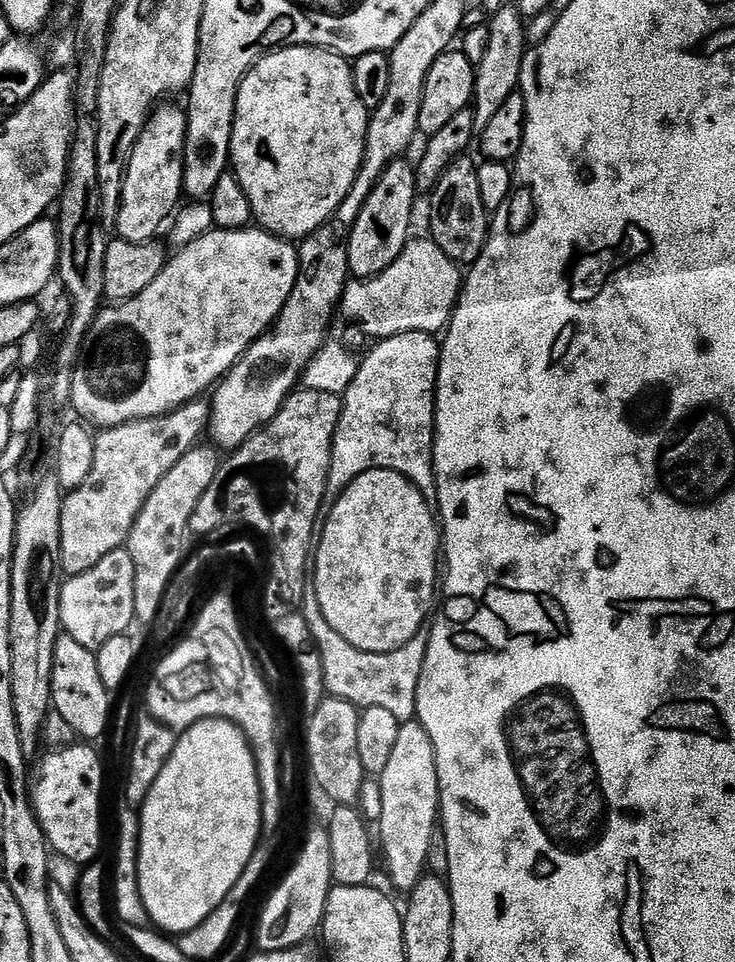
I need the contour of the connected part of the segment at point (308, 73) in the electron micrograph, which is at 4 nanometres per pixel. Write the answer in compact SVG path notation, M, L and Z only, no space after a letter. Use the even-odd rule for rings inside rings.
M294 44L277 48L252 65L236 95L231 167L250 198L255 223L266 232L303 241L332 219L354 186L368 145L370 110L358 98L352 65L331 48Z

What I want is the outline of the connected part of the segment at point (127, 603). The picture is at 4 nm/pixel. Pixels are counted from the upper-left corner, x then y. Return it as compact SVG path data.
M127 547L114 550L86 574L65 579L60 599L60 623L74 642L98 650L115 636L125 635L136 620L134 610L134 558Z

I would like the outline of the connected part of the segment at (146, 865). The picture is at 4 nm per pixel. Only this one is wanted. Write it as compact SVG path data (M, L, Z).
M203 720L195 724L193 728L186 729L177 739L174 754L166 762L162 774L158 774L158 778L148 792L148 797L144 800L138 815L140 817L140 853L138 854L136 873L138 874L138 886L142 894L142 902L148 911L148 919L164 934L173 934L172 932L176 932L175 934L192 933L200 924L210 918L212 912L230 894L230 890L236 885L236 879L244 873L244 868L261 843L260 779L256 773L256 754L253 745L249 744L243 731L237 725L229 723L228 720Z

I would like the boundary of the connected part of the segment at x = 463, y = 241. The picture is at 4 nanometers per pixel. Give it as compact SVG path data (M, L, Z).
M471 155L459 156L450 167L448 167L435 188L431 189L432 196L432 232L430 239L437 244L450 258L458 265L471 266L476 263L477 258L482 254L482 250L488 245L490 235L490 213L482 202L482 193L478 187L478 164L471 160Z

